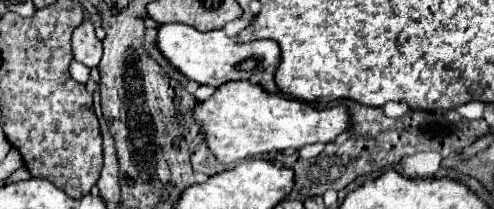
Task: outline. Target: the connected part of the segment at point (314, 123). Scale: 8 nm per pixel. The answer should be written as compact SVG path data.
M227 82L215 90L215 94L191 110L193 120L201 126L205 134L207 148L213 156L231 164L245 160L255 154L297 150L307 144L333 142L341 132L347 130L347 110L343 106L315 110L303 100L285 98L283 94L267 94L259 84L247 82Z

